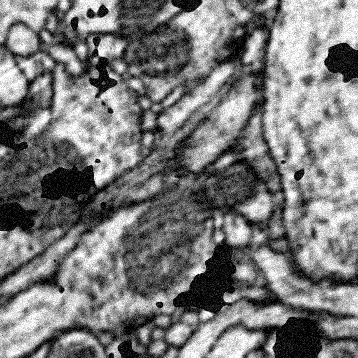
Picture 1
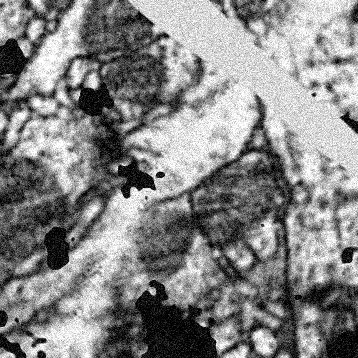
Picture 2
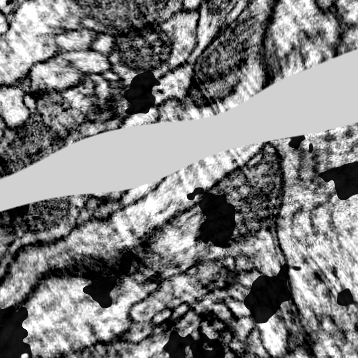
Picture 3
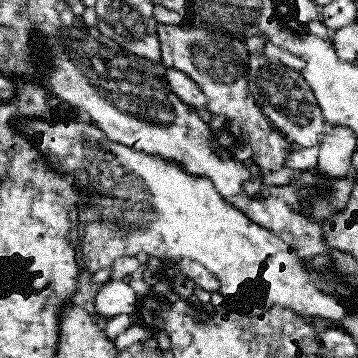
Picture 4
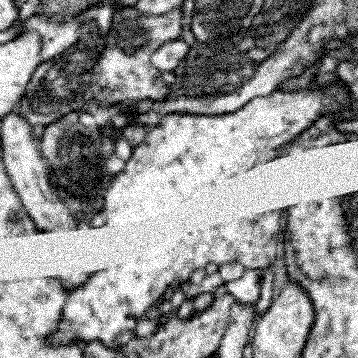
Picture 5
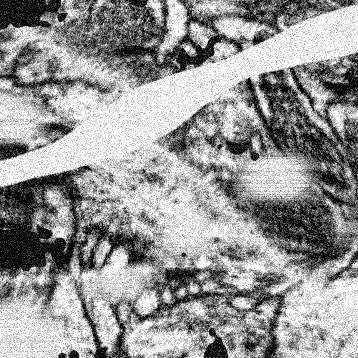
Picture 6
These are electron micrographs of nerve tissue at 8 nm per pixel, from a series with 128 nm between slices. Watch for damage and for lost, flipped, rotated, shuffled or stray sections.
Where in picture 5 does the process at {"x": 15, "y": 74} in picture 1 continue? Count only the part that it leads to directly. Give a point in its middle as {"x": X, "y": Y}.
{"x": 23, "y": 162}

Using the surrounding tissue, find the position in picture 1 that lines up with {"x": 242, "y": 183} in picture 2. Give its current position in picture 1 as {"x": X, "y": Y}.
{"x": 237, "y": 176}

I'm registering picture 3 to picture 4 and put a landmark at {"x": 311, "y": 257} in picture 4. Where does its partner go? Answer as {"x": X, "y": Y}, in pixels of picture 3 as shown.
{"x": 38, "y": 268}

